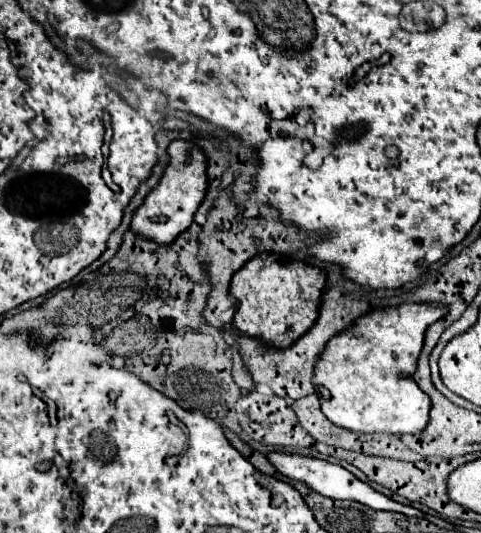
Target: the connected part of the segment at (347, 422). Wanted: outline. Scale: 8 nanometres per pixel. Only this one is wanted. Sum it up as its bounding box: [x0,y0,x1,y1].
[313,303,447,435]

